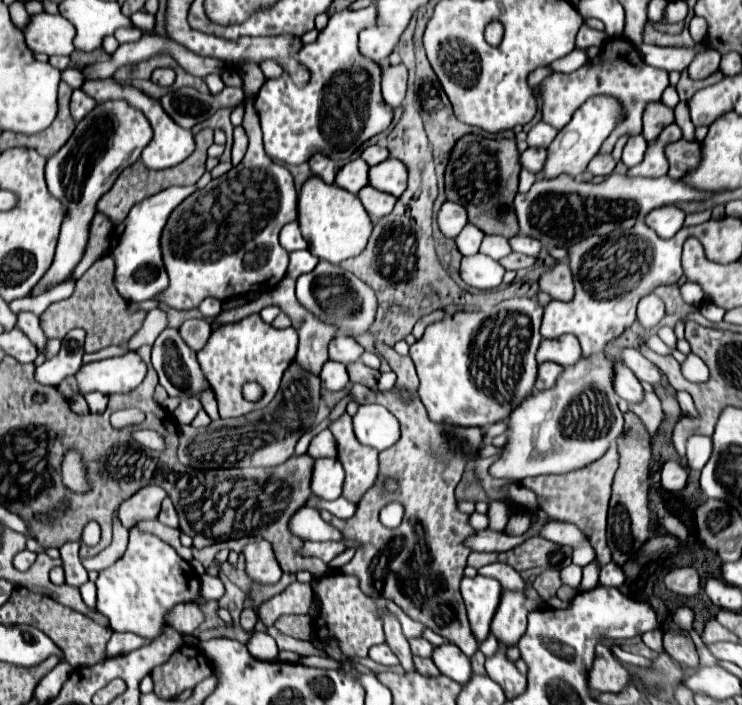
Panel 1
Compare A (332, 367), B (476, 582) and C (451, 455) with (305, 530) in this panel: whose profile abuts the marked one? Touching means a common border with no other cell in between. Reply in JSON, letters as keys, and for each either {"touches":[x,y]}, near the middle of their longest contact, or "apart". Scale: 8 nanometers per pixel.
{"A":"apart","B":"apart","C":{"touches":[332,525]}}

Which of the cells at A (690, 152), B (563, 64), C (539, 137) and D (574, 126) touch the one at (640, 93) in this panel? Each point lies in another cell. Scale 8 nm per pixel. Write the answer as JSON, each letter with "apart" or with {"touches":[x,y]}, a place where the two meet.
{"A":"apart","B":{"touches":[572,71]},"C":{"touches":[550,125]},"D":{"touches":[586,100]}}

